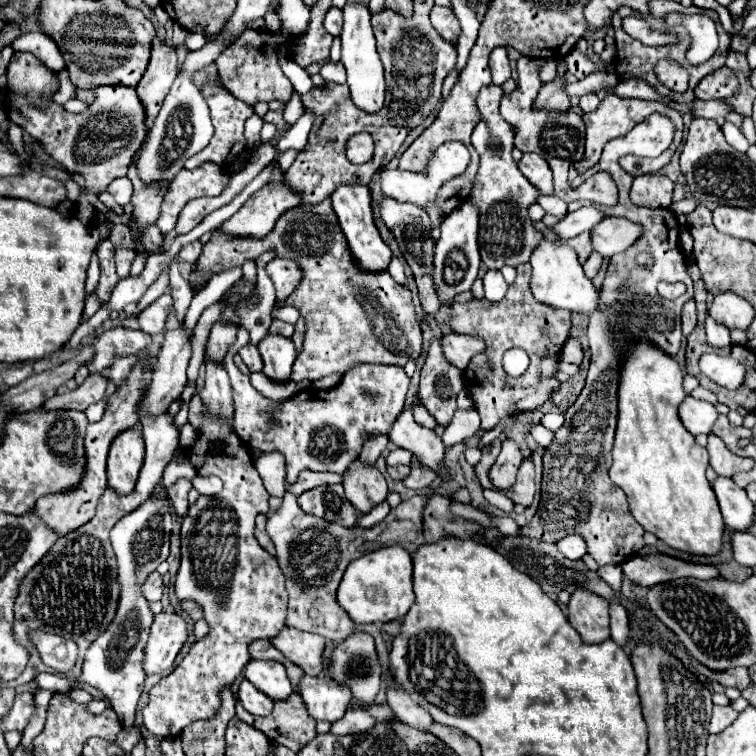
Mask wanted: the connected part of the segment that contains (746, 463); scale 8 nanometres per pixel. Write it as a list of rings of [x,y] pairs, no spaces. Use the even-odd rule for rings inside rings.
[[[708,434],[708,454],[710,454],[710,466],[714,468],[714,472],[718,476],[726,476],[726,478],[732,478],[736,472],[748,472],[754,464],[752,458],[740,458],[736,454],[732,454],[726,444],[714,436],[714,434]]]

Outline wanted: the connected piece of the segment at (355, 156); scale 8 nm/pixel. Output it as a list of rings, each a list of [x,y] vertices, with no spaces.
[[[362,132],[362,134],[354,134],[350,140],[348,140],[348,146],[346,146],[346,156],[350,162],[354,164],[362,164],[362,162],[368,162],[372,158],[372,136]]]

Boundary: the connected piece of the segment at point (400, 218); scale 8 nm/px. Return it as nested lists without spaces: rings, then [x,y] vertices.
[[[384,198],[382,204],[380,204],[380,214],[382,214],[382,220],[384,224],[394,232],[396,240],[398,240],[398,246],[406,258],[406,262],[410,264],[412,272],[414,272],[414,278],[416,278],[416,286],[418,286],[418,294],[420,294],[420,302],[422,302],[422,308],[426,310],[426,314],[434,316],[438,310],[440,310],[440,302],[436,298],[436,292],[432,288],[432,256],[434,256],[434,238],[430,234],[432,230],[432,224],[428,220],[428,214],[414,206],[414,204],[402,204],[402,202],[396,202],[392,198]]]

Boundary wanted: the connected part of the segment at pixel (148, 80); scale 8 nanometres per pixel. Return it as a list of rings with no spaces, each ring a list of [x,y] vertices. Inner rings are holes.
[[[154,38],[148,70],[144,72],[142,80],[136,86],[140,102],[144,104],[144,112],[146,112],[144,122],[148,124],[148,130],[154,124],[154,118],[158,116],[162,100],[168,94],[170,84],[174,82],[176,74],[178,74],[176,50],[170,44],[166,44],[164,40]]]

